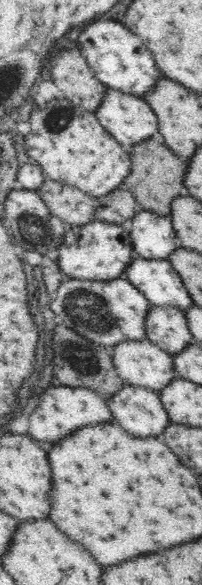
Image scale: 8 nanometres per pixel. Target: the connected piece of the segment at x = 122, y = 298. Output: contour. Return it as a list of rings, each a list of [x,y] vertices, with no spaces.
[[[121,278],[106,281],[93,281],[93,280],[68,280],[64,282],[60,288],[58,288],[58,294],[56,294],[56,300],[52,302],[52,310],[56,316],[62,318],[62,324],[77,332],[81,338],[86,338],[93,343],[102,345],[103,347],[110,349],[118,342],[122,340],[146,340],[144,334],[144,316],[146,316],[146,310],[150,308],[152,304],[150,301],[142,295],[136,287],[132,284],[128,284],[129,281],[122,280]]]

